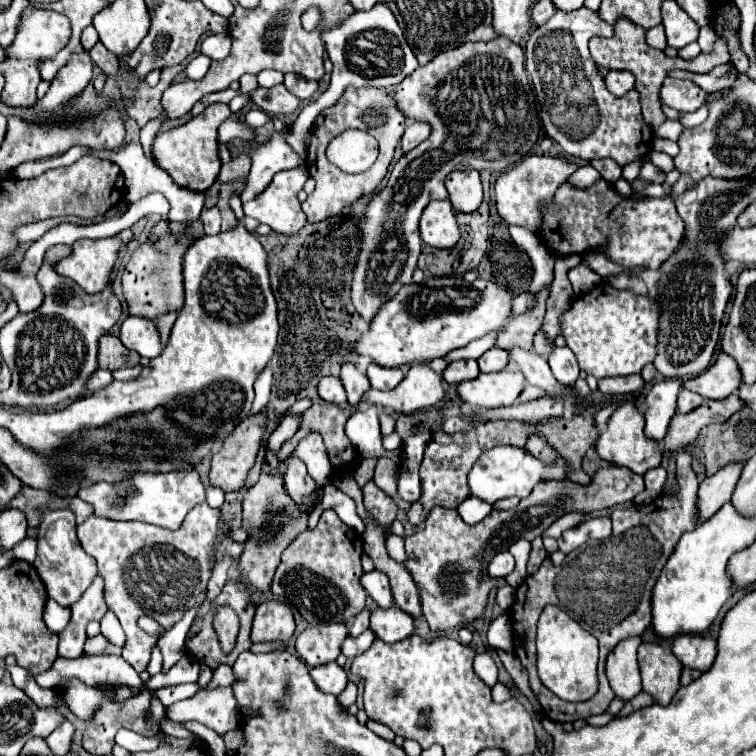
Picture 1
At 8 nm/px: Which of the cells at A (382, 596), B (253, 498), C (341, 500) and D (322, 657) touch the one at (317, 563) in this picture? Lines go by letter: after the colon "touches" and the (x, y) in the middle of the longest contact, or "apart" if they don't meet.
A: touches (363, 585)
B: touches (281, 554)
C: touches (337, 517)
D: touches (329, 623)

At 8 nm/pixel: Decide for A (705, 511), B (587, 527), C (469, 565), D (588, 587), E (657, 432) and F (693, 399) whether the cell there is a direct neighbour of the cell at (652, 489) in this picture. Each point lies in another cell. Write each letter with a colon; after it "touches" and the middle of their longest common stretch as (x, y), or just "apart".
A: apart
B: apart
C: touches (643, 488)
D: touches (648, 503)
E: apart
F: apart

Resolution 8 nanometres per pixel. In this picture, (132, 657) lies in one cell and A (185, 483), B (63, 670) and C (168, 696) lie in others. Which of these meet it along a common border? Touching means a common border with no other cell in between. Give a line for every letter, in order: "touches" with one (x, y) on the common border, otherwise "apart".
A: touches (147, 522)
B: touches (129, 664)
C: apart

